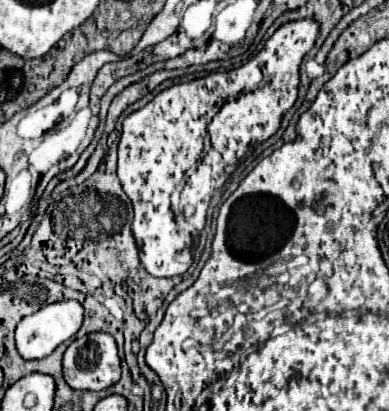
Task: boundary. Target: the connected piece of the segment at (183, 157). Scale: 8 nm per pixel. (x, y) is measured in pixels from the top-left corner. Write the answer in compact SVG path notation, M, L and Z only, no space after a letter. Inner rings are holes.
M302 19L302 21L294 21L294 23L286 23L282 25L264 45L264 49L248 63L244 63L242 67L238 69L232 69L228 73L210 73L208 77L204 79L196 79L196 81L188 81L188 83L180 83L180 85L172 85L168 89L164 89L162 93L158 93L148 105L144 105L142 109L130 113L126 119L124 119L124 127L122 127L122 137L120 137L120 143L118 143L118 179L122 181L122 187L124 187L124 193L130 197L132 201L132 207L134 207L134 221L132 221L132 233L134 233L134 239L136 239L136 245L138 245L138 251L140 251L140 263L144 265L144 269L154 275L154 277L174 277L174 275L182 275L188 271L188 267L192 265L192 249L197 246L199 242L200 231L205 226L206 216L208 211L208 205L210 205L210 199L214 195L214 191L218 191L226 181L228 177L232 175L232 171L236 169L236 163L240 161L240 155L246 155L250 151L250 143L252 147L256 145L256 137L254 133L276 133L278 127L280 127L280 121L282 121L282 115L284 111L288 111L294 101L296 101L296 95L298 95L298 83L300 83L300 77L298 77L298 67L300 67L300 61L302 57L312 49L314 41L316 41L316 35L318 35L318 23L312 21L312 19ZM210 131L210 151L204 153L204 139L206 139L206 133Z

